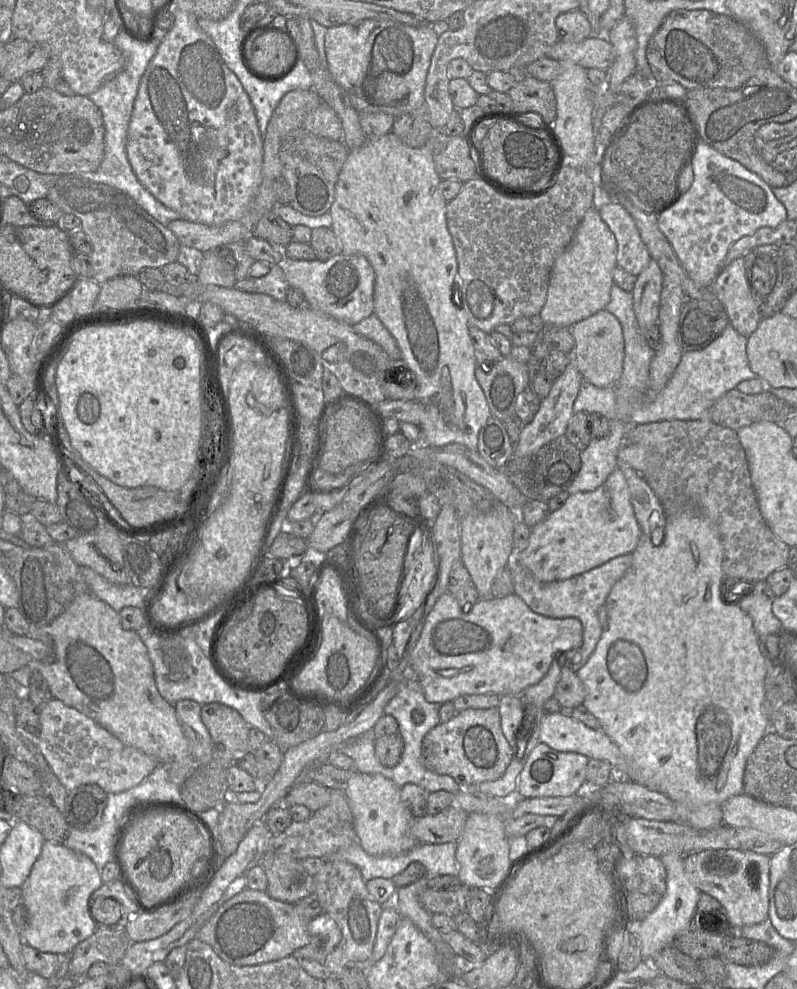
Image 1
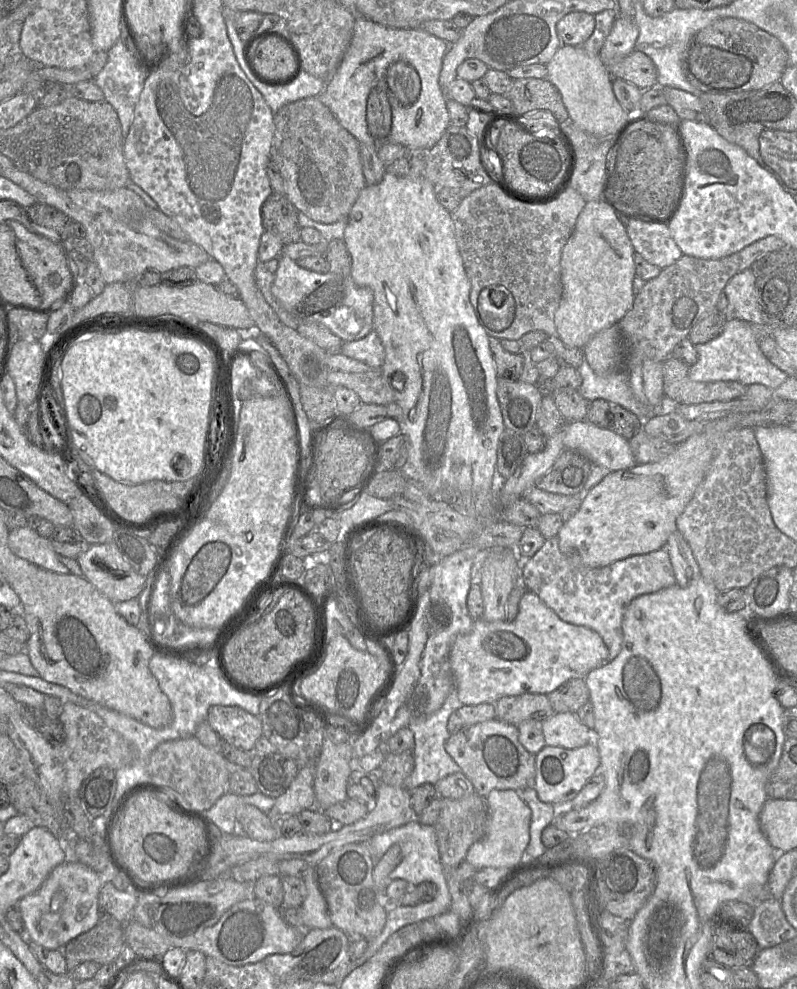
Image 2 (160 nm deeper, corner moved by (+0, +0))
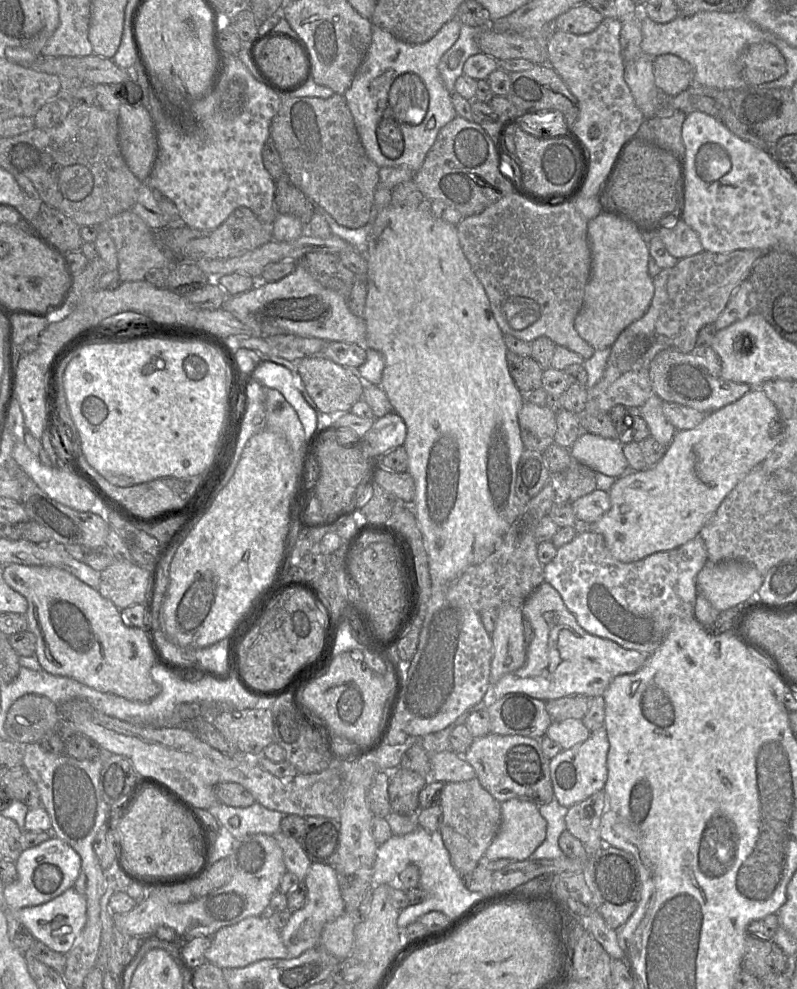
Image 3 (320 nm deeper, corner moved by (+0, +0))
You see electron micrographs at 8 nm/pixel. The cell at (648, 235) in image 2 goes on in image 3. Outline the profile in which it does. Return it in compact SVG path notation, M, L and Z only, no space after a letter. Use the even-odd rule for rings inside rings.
M683 220L673 227L660 230L654 236L659 237L667 251L678 260L704 251L698 234Z

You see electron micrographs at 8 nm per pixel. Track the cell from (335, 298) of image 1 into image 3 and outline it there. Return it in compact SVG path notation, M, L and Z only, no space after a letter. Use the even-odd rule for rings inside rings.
M296 265L292 273L276 282L258 282L256 286L242 294L228 296L222 309L233 314L253 332L251 337L269 337L281 334L293 334L302 337L315 337L327 341L365 344L366 323L348 307L346 300L337 292L323 287L302 266Z

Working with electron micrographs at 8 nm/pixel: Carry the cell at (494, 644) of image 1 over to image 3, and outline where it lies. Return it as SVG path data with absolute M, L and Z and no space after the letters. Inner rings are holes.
M543 582L525 600L522 605L522 612L533 628L534 637L527 645L525 664L518 670L503 676L493 686L495 699L500 699L509 693L525 694L545 702L573 694L580 694L589 698L602 696L615 677L638 671L650 655L625 649L609 639L585 631L566 607L559 592L547 582Z

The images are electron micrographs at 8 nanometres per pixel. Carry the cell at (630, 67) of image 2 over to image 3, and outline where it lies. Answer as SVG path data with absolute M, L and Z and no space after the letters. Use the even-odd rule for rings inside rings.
M673 54L653 59L655 85L666 96L677 96L688 90L694 79L694 69L687 61Z

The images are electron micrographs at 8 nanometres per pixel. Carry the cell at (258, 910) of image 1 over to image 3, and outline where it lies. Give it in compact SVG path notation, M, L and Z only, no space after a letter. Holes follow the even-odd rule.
M267 913L247 917L236 924L219 929L212 936L211 945L205 951L206 961L222 969L229 969L246 967L262 959L289 958L289 952L280 931L270 924Z

